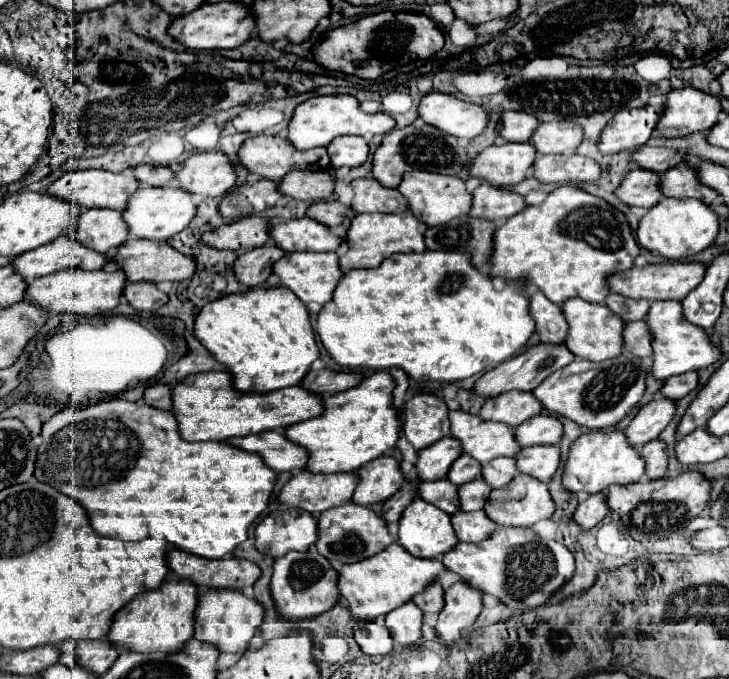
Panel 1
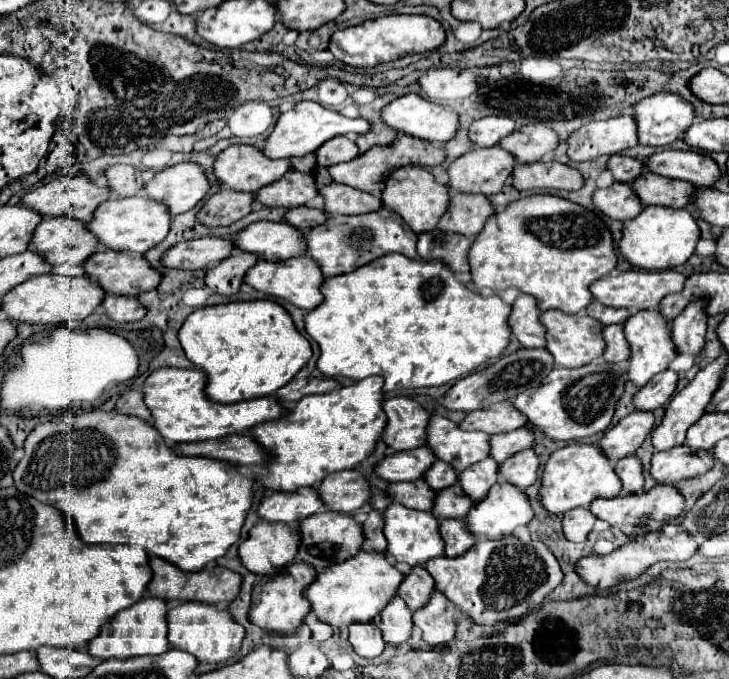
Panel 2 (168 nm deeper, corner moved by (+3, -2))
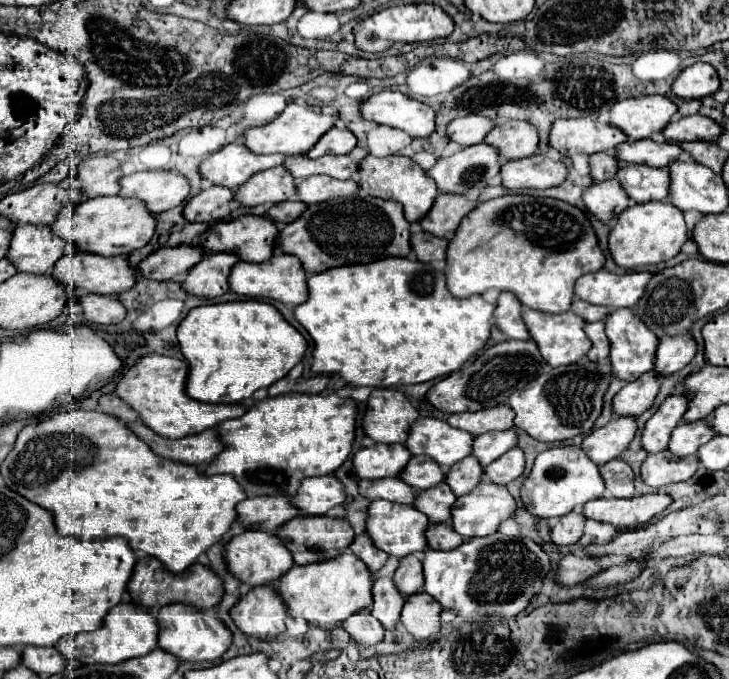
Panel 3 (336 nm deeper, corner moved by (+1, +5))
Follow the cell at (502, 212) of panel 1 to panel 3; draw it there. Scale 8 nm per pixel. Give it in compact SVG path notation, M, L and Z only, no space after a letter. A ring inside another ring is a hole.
M438 194L430 212L420 220L420 226L440 238L450 238L456 234L464 216L476 208L474 200L462 194Z

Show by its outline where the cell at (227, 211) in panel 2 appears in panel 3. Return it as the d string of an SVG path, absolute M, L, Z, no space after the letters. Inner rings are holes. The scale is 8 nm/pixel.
M210 186L202 190L198 196L190 198L184 206L184 218L188 222L220 222L230 216L230 202L234 200L234 192L224 186Z

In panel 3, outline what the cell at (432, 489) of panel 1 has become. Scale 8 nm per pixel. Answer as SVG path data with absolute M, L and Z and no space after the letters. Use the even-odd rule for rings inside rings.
M382 478L382 480L360 480L360 494L376 500L390 500L400 504L412 504L416 500L416 490L402 482L400 478Z

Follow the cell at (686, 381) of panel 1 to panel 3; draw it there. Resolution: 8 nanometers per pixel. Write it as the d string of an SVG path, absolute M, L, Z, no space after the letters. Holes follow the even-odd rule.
M650 370L642 374L634 384L626 384L614 396L614 412L620 416L640 416L642 412L646 412L654 404L654 398L660 390L658 378L660 374Z

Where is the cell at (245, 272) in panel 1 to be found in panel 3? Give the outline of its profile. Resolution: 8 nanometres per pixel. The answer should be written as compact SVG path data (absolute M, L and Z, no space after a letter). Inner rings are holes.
M232 252L206 254L202 262L198 262L186 276L184 290L194 296L206 296L206 298L222 296L230 288L228 278L236 262L240 262L240 256Z

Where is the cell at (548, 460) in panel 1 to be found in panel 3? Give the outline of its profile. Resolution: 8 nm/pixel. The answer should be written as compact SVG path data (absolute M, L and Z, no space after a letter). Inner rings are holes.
M512 448L506 456L500 456L492 464L488 464L484 468L484 474L490 482L506 486L506 484L510 484L512 480L516 480L518 476L524 474L524 466L526 466L524 452L520 448Z

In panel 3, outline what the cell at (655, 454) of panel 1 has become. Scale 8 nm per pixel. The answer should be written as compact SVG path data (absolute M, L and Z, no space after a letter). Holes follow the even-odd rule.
M610 460L600 466L600 474L606 482L608 494L616 498L632 498L634 496L634 472L626 460Z

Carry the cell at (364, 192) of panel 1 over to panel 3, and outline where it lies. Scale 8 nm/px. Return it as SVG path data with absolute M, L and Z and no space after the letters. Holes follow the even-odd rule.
M310 176L302 182L298 182L298 194L296 198L304 204L318 204L332 198L352 198L358 196L360 186L356 180L336 180L330 176Z

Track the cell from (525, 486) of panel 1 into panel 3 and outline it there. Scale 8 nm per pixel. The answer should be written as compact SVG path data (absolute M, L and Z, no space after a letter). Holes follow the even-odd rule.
M482 480L476 490L456 500L452 508L452 524L464 538L490 536L506 518L512 518L514 512L516 500L508 488Z

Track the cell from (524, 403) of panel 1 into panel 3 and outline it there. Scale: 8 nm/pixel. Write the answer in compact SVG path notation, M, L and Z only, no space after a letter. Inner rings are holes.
M498 404L494 408L478 410L478 412L462 412L462 414L452 414L450 426L472 432L472 434L484 434L492 430L510 430L514 428L514 410L510 406Z

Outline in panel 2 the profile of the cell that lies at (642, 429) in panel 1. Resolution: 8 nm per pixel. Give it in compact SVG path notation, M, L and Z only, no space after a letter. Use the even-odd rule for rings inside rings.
M632 411L628 417L618 421L598 441L600 451L610 459L618 461L632 455L654 427L654 415L646 411Z

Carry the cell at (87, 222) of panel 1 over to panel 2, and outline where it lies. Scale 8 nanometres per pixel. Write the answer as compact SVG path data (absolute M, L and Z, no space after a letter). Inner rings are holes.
M48 217L36 227L30 249L50 265L82 265L94 253L96 243L96 237L92 237L84 223L68 217Z

